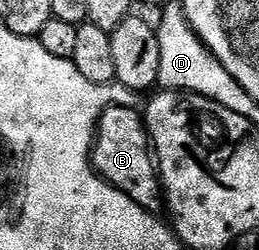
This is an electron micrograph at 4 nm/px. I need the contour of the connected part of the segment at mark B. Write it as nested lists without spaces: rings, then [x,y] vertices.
[[[112,105],[97,122],[97,136],[91,150],[94,170],[123,195],[135,199],[139,207],[157,211],[163,205],[161,174],[151,152],[151,138],[144,116],[132,105]]]

